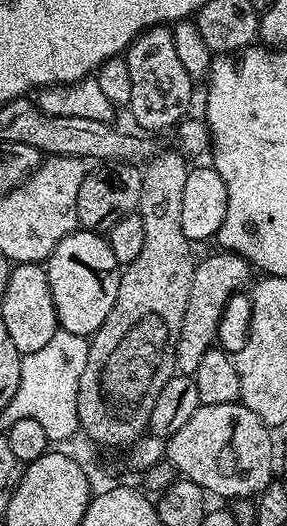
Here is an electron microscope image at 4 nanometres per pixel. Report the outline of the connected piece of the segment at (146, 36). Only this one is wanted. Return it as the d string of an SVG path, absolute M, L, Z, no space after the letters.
M164 24L151 25L149 29L143 29L135 37L134 42L126 48L124 58L128 65L129 78L132 81L132 95L128 112L134 116L135 123L139 125L137 128L142 131L150 131L146 129L166 129L169 125L177 126L187 116L186 108L190 105L190 96L194 93L196 81L195 78L186 74L184 63L180 63L180 59L176 55L173 28L169 24Z

